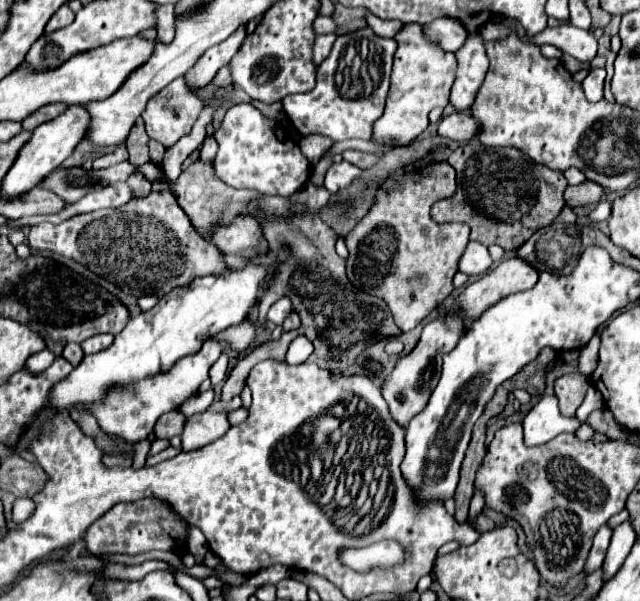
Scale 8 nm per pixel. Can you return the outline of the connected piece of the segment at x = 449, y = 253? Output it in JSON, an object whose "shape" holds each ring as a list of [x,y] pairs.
{"shape":[[[447,161],[431,163],[427,169],[423,169],[421,181],[411,183],[403,181],[403,185],[389,185],[387,191],[379,191],[375,197],[373,207],[369,213],[355,225],[355,229],[345,237],[349,257],[347,257],[347,277],[357,287],[371,295],[383,297],[387,301],[387,307],[391,307],[391,313],[395,317],[395,323],[401,331],[415,329],[437,305],[441,305],[453,287],[453,275],[457,273],[459,257],[463,255],[467,243],[469,243],[469,227],[465,223],[435,223],[429,217],[429,209],[435,201],[451,197],[455,193],[455,169],[447,165]]]}

